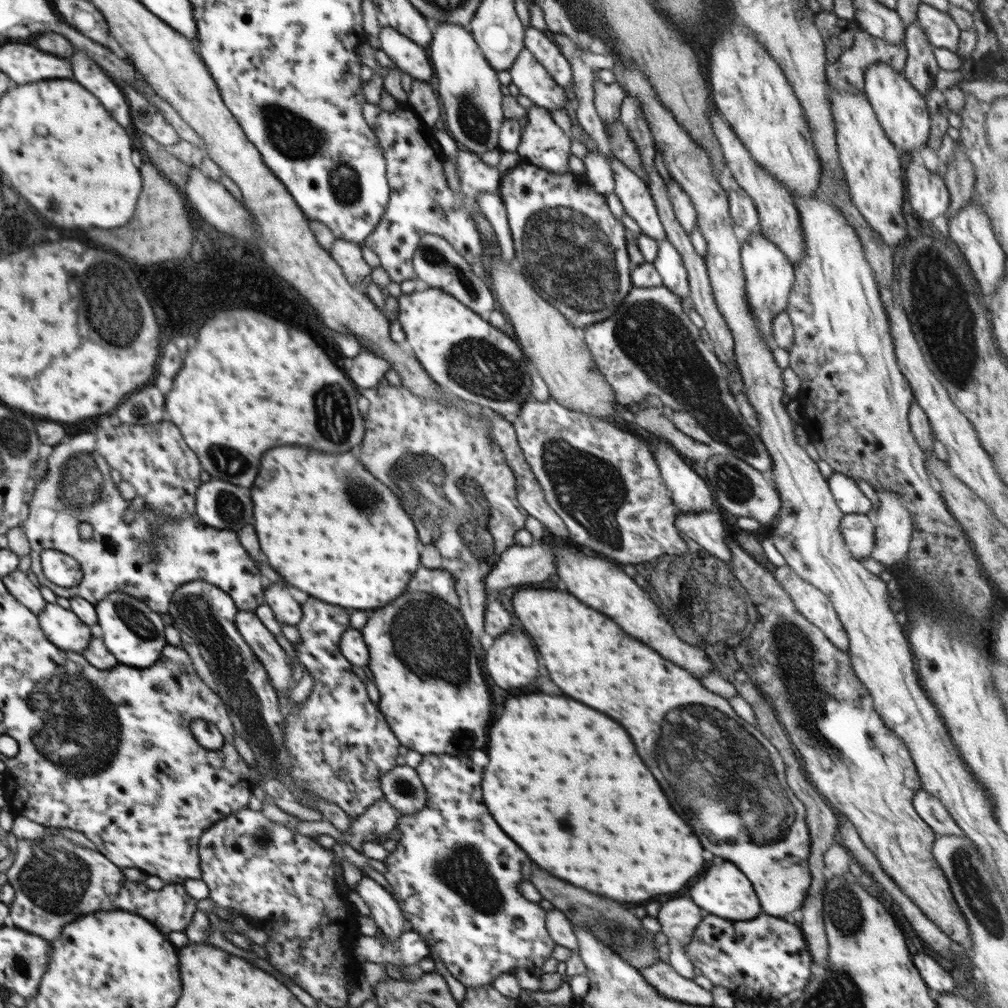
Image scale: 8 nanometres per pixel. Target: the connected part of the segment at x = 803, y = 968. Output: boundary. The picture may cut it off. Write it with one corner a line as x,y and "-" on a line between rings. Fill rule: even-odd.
760,914
754,920
722,920
718,916
706,916
686,944
686,955
713,985
726,988
735,999
750,998
754,1004
760,1000
778,1001
790,992
806,988
812,976
810,965
814,962
798,923
787,918
778,920
768,914

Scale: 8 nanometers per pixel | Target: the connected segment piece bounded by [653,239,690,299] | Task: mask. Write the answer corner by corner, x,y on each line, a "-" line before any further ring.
659,240
658,253
653,265
660,273
663,285
681,299
690,296
686,267
676,247
668,240

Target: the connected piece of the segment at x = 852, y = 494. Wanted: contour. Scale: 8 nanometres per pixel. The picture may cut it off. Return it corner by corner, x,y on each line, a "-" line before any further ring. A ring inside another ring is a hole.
833,472
827,480
827,484
833,494
839,510
844,514
871,515
872,502
862,493
855,480
851,476
845,476
840,472

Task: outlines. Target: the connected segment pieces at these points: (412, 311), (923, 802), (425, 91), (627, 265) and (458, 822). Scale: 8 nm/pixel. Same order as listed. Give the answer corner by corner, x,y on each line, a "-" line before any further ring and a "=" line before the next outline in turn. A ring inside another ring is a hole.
431,287
424,291
401,294
397,300
400,309
397,319
405,332
406,340
423,369
444,392
477,404
483,411
503,416
519,414
524,400
532,396
530,393
532,381
530,380
531,365
516,338
498,330
471,308
438,288
=
920,789
913,798
913,805
916,812
930,825
935,834
942,836
962,836
963,830
956,824
947,808
938,800
938,797
932,796
924,789
=
412,80
407,107
420,116
427,126
432,127
440,118
440,106
441,101
436,93
434,82
=
525,161
502,174
499,195
507,210
515,263
544,300
552,300
575,328
586,328
612,316
632,290
633,265
626,250
625,227
608,209
606,197
572,172
558,175
=
439,754
423,755
422,760
415,769
426,789
426,804
422,810
414,814
399,814
400,817
395,828
398,828
401,832
400,839
396,841
396,850
383,860
387,870
383,874
384,878
392,886
393,897
399,902
404,918
408,922
407,929
420,934
426,945
436,952
436,956
442,960
450,974
458,982
462,982
465,987
471,986
472,989
476,989
480,986
491,985
498,976
505,973
513,974
518,968
526,968
530,972
540,973
546,960
552,956
556,943
552,941
552,937
550,937
548,929
546,929
546,911
540,907
539,903
526,900
519,891
519,884
523,880
529,880
532,870
536,868
536,864
532,864
532,860
528,860
524,850
520,846
516,846
516,842
512,842
500,830
500,826
494,822
494,818
490,816
490,811
484,806
482,788
480,788
482,768
476,766
470,758
464,758
464,756

